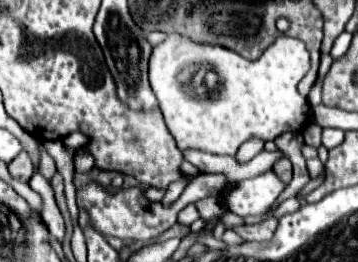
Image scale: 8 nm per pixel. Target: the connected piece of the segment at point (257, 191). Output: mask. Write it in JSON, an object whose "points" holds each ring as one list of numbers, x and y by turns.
{"points":[[265,171,253,179,239,181,233,187,225,187,223,197,229,209,241,217,265,215,283,189,285,183,273,171]]}

